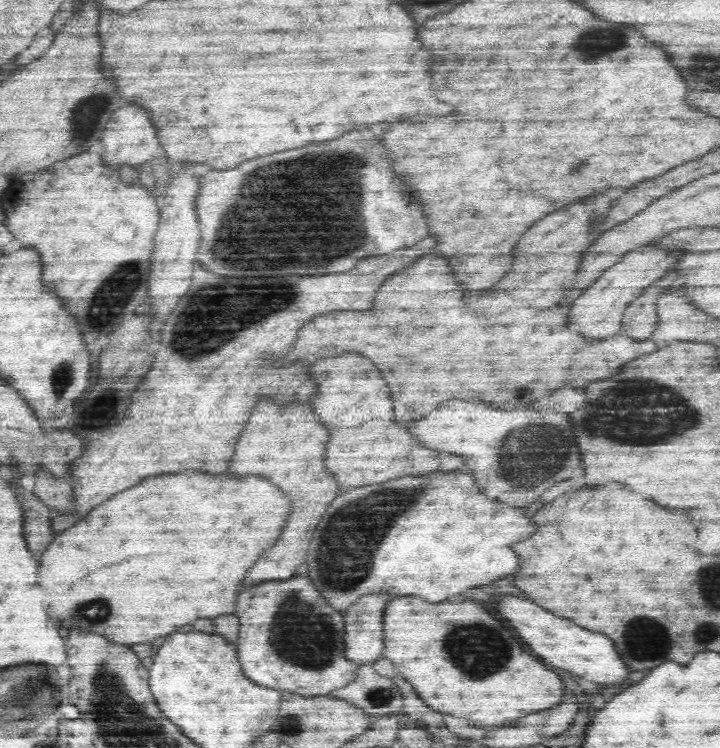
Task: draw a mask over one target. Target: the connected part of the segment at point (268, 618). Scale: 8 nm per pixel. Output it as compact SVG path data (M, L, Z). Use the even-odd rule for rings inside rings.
M290 578L286 582L246 588L236 600L236 616L240 620L236 658L240 662L242 674L250 682L276 692L317 697L343 688L356 677L359 666L350 663L342 655L343 614L332 610L332 607L322 600L322 596L312 588L308 578Z

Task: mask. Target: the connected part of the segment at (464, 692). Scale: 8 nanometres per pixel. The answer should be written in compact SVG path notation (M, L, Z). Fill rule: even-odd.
M396 597L390 598L384 610L382 610L382 632L384 641L383 656L386 660L392 663L400 677L404 678L411 688L414 688L414 693L418 694L420 701L426 706L444 712L444 714L452 714L458 718L466 718L472 726L504 726L516 718L522 718L530 712L536 710L547 710L548 708L560 704L560 696L562 696L562 680L546 668L542 664L542 660L536 660L534 656L530 656L530 652L526 652L526 648L522 648L522 644L518 644L518 640L514 640L514 632L510 632L510 628L502 628L502 622L498 622L496 618L492 618L488 614L486 608L482 608L476 602L440 602L429 603L414 597Z

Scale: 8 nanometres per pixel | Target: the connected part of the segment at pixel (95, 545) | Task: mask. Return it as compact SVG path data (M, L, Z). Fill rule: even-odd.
M182 472L182 474L166 474L166 476L156 476L156 478L144 480L144 484L128 488L126 492L120 492L120 494L112 496L110 500L94 506L78 524L54 534L54 540L40 554L40 564L38 564L40 586L46 590L46 598L50 602L46 608L46 614L60 628L64 626L68 630L92 632L110 642L116 642L116 645L127 647L152 643L156 638L166 637L168 634L176 632L180 626L184 626L196 618L208 618L208 616L214 618L218 614L232 614L238 582L242 582L246 570L254 564L254 558L258 558L258 554L276 540L286 514L288 514L288 500L284 498L284 494L278 494L278 488L274 488L270 482L266 482L262 478L246 478L246 480L226 478L226 480L222 480L222 478L206 476L206 474L198 474L198 472Z

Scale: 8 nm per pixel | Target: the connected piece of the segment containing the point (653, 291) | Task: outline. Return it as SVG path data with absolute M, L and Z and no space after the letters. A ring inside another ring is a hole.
M666 276L664 280L660 280L658 284L652 284L646 294L638 296L634 302L628 304L628 308L624 310L624 318L622 324L624 328L628 328L630 338L648 338L654 330L654 322L656 322L656 298L666 292L674 282L674 276Z

